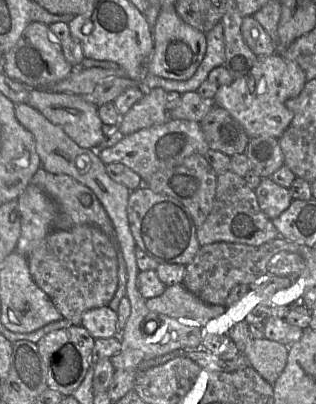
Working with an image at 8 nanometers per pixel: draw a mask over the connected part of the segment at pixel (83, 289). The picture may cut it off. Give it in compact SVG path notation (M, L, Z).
M96 226L53 230L29 255L29 271L63 319L80 326L85 312L108 306L114 297L118 287L118 254L116 243Z

